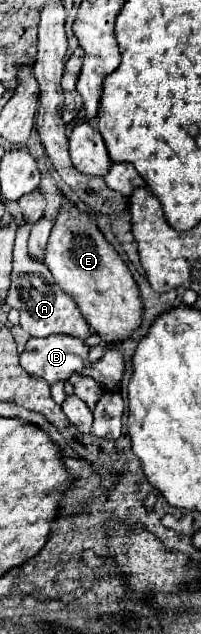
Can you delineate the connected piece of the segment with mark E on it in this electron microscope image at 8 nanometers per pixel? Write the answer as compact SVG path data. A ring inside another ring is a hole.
M67 205L55 219L43 263L53 273L57 285L75 297L85 321L101 337L105 345L117 345L129 339L143 323L143 301L139 287L103 233L91 221L89 213L81 213L75 205Z

